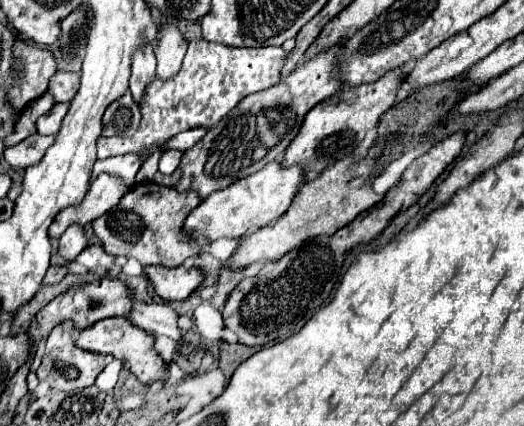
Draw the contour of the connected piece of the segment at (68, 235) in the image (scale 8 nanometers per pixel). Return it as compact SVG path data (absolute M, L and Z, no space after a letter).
M71 225L63 233L63 239L59 239L59 255L67 263L71 263L85 247L87 247L87 239L83 235L83 227L79 227L79 225Z

